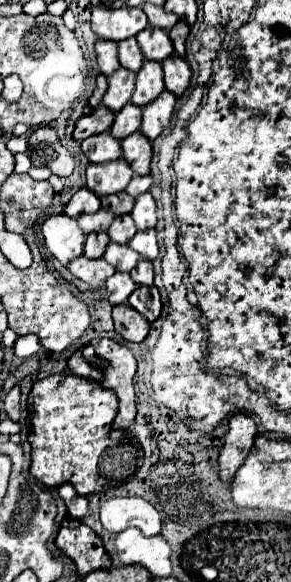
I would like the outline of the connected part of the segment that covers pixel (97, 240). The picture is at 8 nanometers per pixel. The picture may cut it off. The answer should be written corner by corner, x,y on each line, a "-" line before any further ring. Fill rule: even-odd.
94,233
94,235
88,235
86,239
86,245
84,245
84,257
88,259
98,259
104,255
106,247
110,243
110,237
106,233

